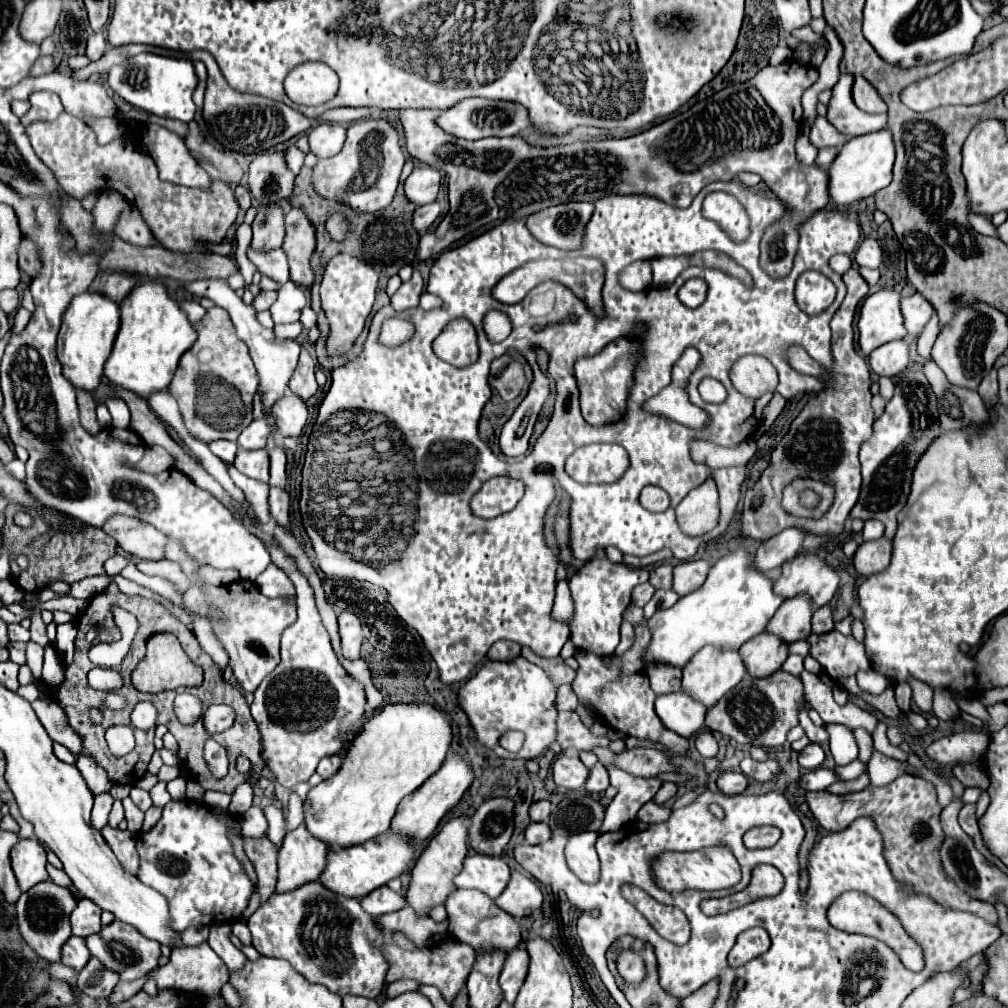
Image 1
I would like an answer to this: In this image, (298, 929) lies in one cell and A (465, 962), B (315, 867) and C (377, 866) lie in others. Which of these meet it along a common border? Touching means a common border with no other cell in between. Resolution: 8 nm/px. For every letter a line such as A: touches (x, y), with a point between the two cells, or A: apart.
A: touches (385, 959)
B: touches (296, 887)
C: touches (336, 893)

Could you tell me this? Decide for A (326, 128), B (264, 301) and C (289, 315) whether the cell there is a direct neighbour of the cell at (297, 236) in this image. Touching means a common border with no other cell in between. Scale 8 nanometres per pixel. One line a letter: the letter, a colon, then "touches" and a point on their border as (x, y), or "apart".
A: apart
B: apart
C: touches (299, 285)

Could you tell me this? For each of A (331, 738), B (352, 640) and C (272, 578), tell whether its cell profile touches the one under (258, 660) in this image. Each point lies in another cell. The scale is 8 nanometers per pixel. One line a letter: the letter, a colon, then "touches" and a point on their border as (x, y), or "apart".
A: touches (280, 647)
B: apart
C: touches (272, 597)

